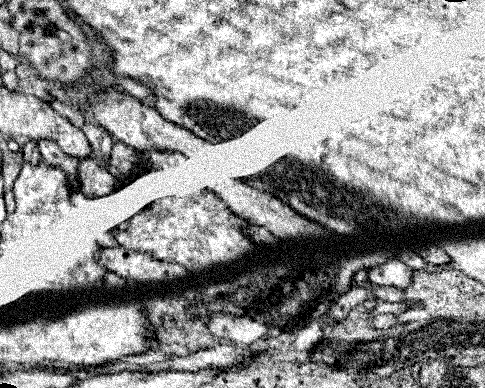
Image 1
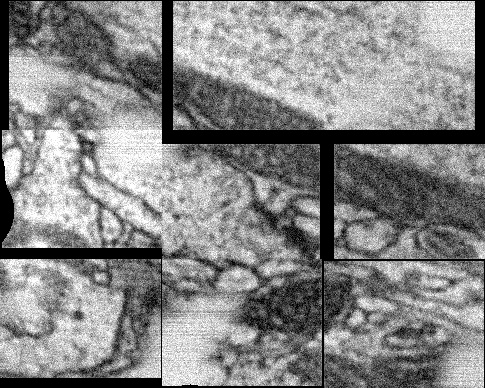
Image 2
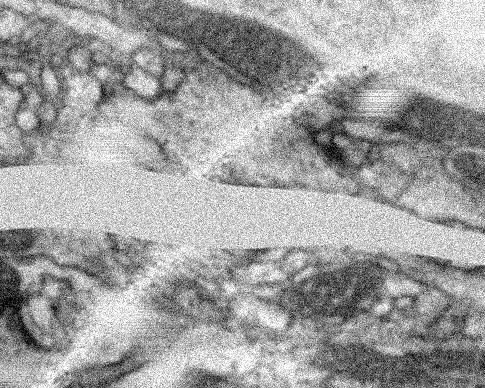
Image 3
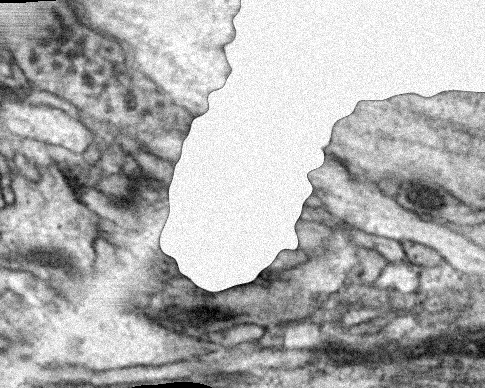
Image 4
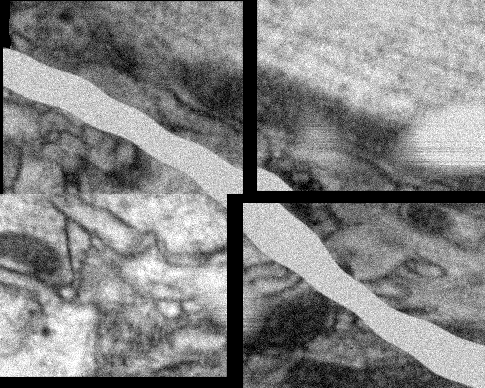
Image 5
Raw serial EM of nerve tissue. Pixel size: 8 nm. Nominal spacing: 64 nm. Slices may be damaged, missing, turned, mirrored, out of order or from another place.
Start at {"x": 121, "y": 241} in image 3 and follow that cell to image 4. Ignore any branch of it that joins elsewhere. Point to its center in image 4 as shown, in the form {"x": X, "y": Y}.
{"x": 106, "y": 251}

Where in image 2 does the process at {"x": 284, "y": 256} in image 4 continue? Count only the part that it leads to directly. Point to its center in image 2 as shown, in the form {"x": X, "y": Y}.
{"x": 234, "y": 280}

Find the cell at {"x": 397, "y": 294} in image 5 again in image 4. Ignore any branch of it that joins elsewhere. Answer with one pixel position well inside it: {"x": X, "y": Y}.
{"x": 403, "y": 276}

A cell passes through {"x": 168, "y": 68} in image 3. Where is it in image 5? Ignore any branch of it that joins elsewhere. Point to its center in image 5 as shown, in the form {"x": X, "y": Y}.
{"x": 125, "y": 156}

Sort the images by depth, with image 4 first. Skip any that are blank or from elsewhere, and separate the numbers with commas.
4, 1, 5, 2, 3

